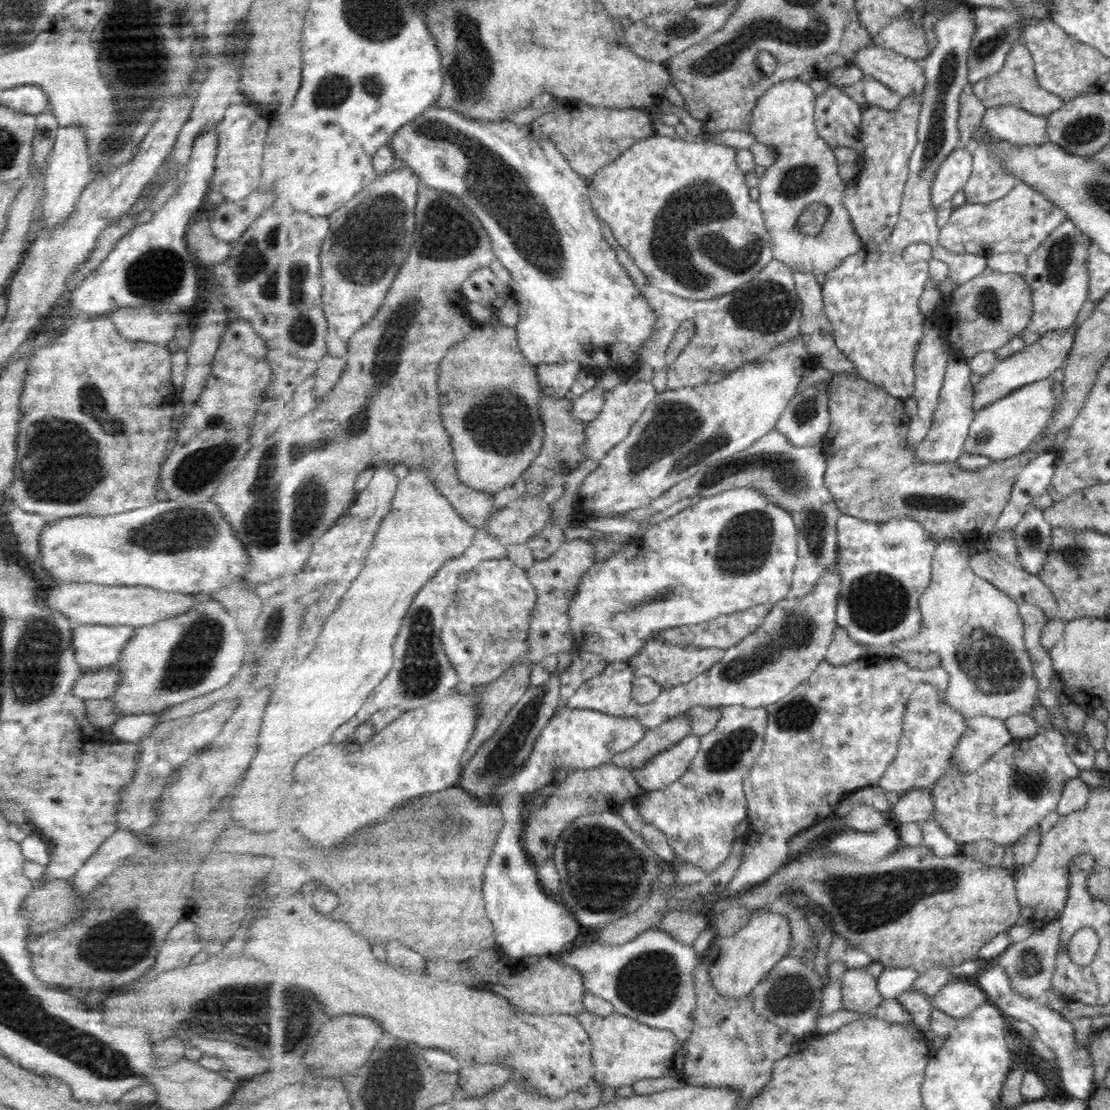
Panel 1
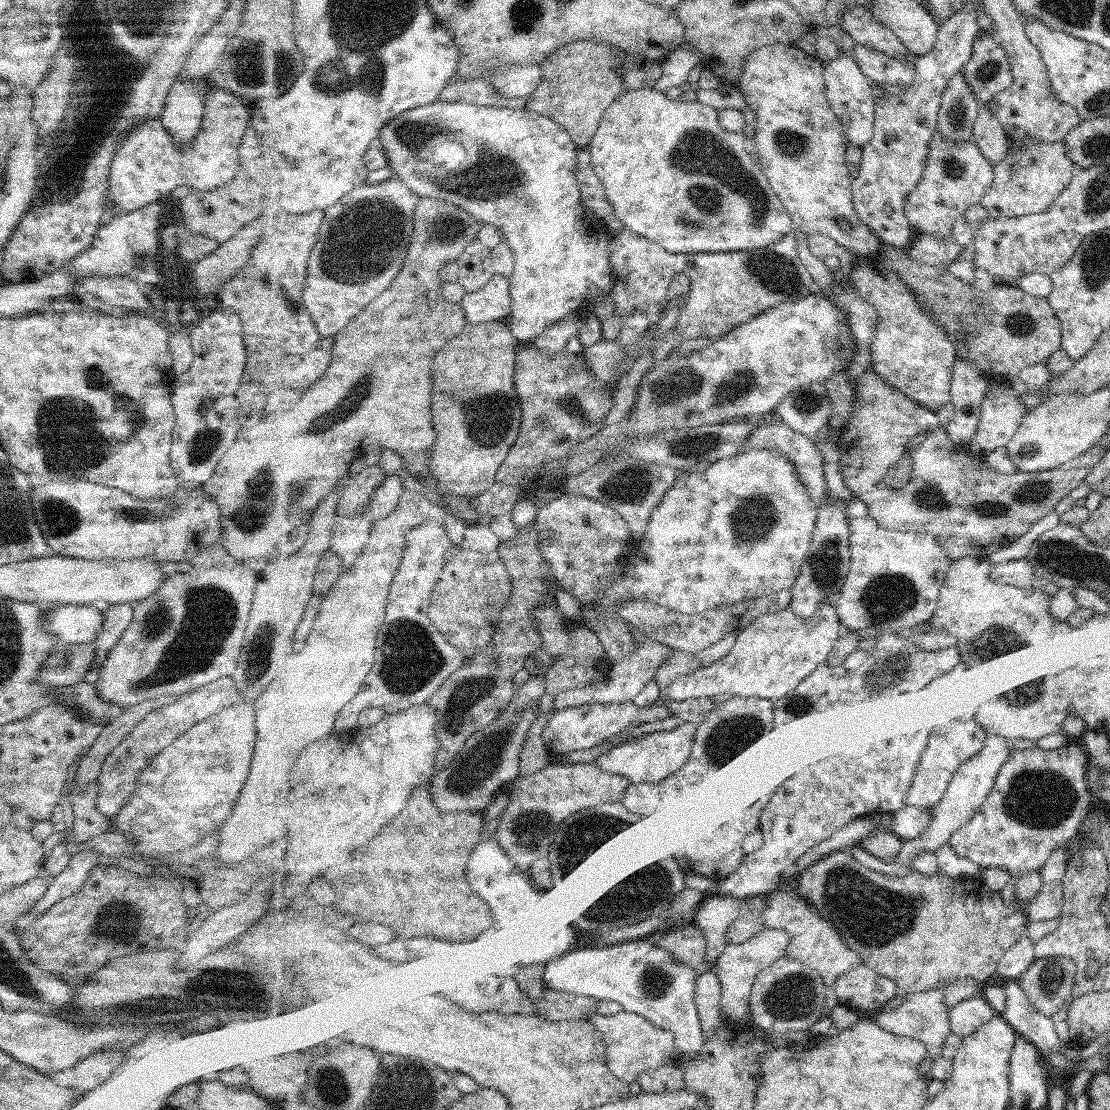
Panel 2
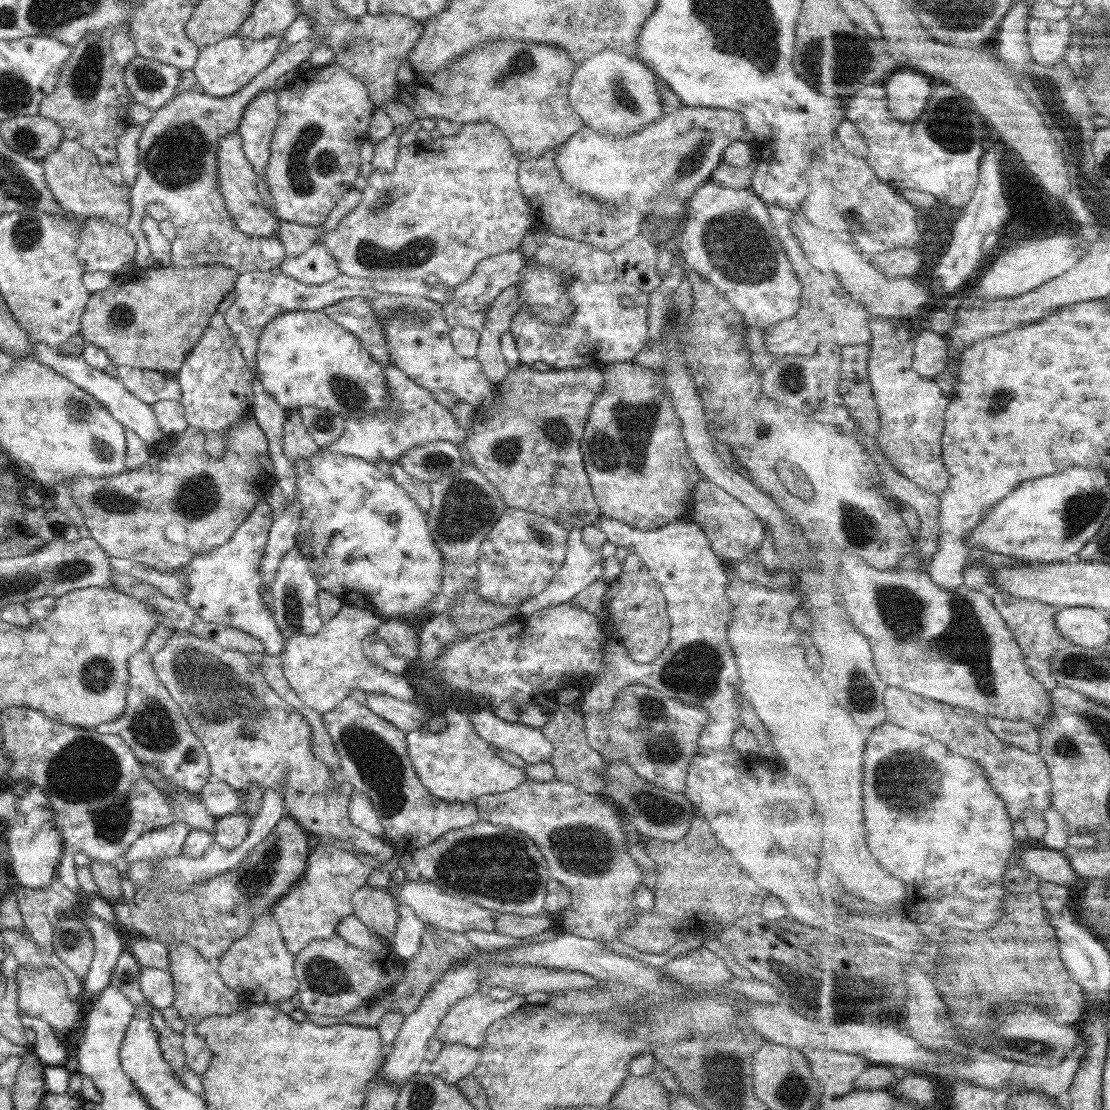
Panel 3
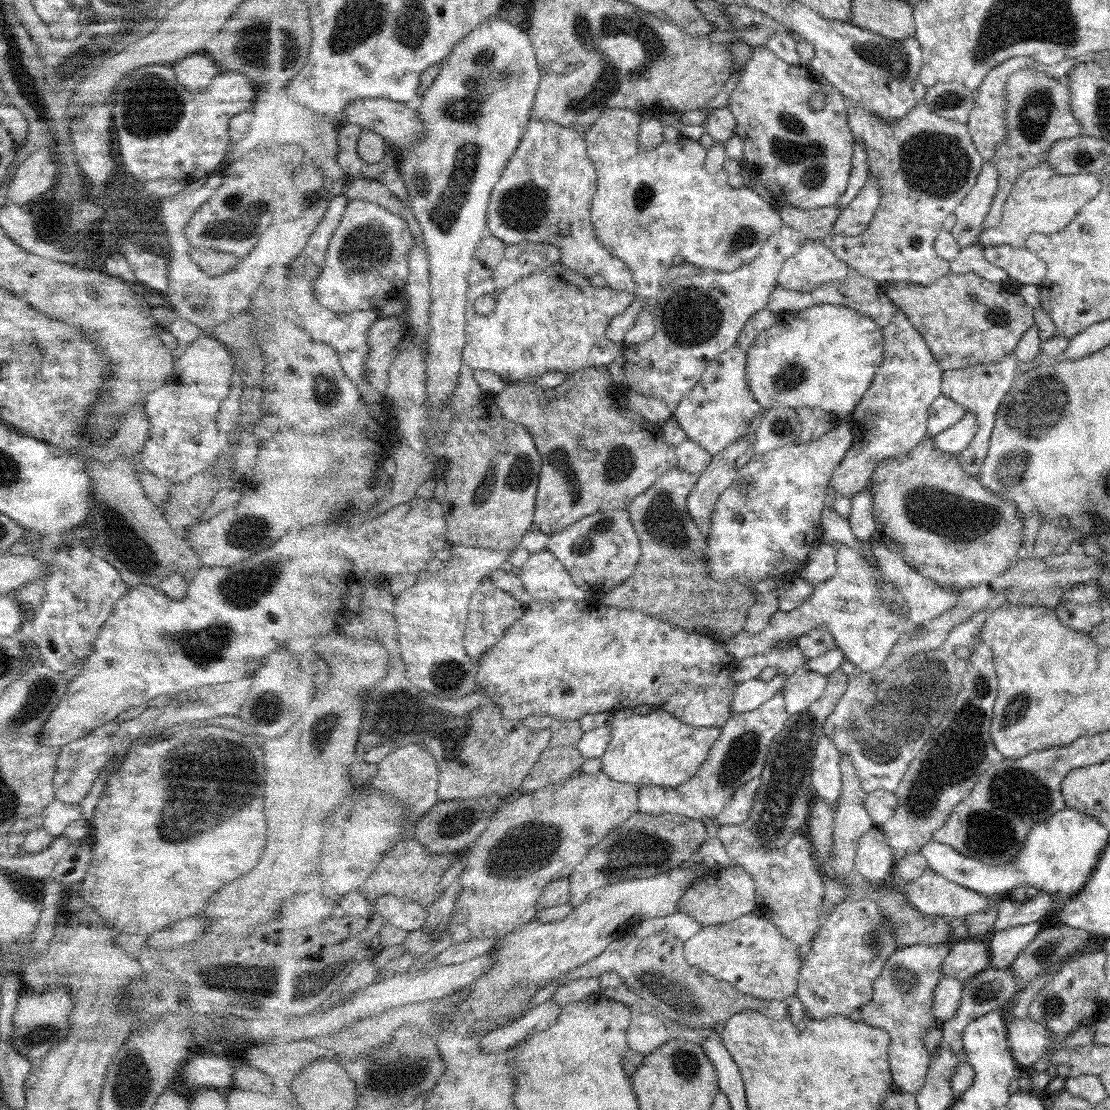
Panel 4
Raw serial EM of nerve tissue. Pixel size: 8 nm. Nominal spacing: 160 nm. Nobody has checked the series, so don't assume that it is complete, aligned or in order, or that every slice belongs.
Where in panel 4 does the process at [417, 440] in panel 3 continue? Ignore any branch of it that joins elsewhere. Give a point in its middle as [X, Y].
[718, 410]

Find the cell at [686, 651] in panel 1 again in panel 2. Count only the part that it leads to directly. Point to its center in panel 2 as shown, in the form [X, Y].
[679, 664]

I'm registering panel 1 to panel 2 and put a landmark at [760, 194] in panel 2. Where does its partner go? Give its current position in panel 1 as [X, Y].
[756, 231]

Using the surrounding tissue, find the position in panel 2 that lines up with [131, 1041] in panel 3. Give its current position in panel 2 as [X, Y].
[999, 1072]

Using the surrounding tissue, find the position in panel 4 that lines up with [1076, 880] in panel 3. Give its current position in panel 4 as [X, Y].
[36, 865]

